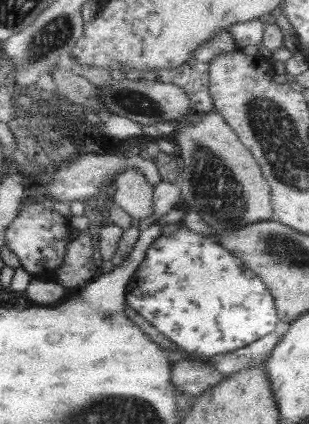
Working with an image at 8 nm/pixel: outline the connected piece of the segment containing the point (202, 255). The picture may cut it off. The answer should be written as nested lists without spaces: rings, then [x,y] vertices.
[[[183,221],[176,223],[177,230],[171,235],[160,234],[146,250],[138,271],[128,280],[125,299],[130,307],[154,325],[170,341],[195,357],[214,357],[246,347],[270,333],[279,322],[277,309],[270,291],[244,263],[228,253],[218,243],[189,230]]]

